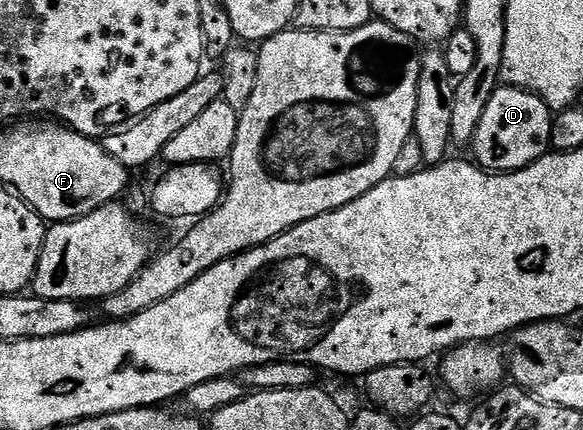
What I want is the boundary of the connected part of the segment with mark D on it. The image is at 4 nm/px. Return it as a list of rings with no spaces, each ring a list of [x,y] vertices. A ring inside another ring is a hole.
[[[497,87],[496,93],[482,110],[482,122],[474,134],[470,151],[479,167],[494,173],[517,172],[535,160],[547,156],[552,148],[551,128],[554,113],[534,93],[525,88]]]

